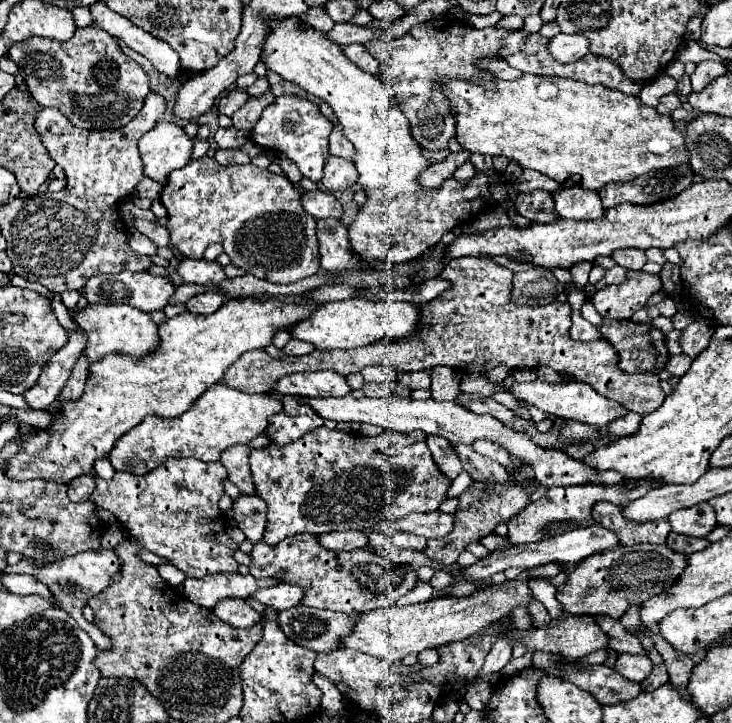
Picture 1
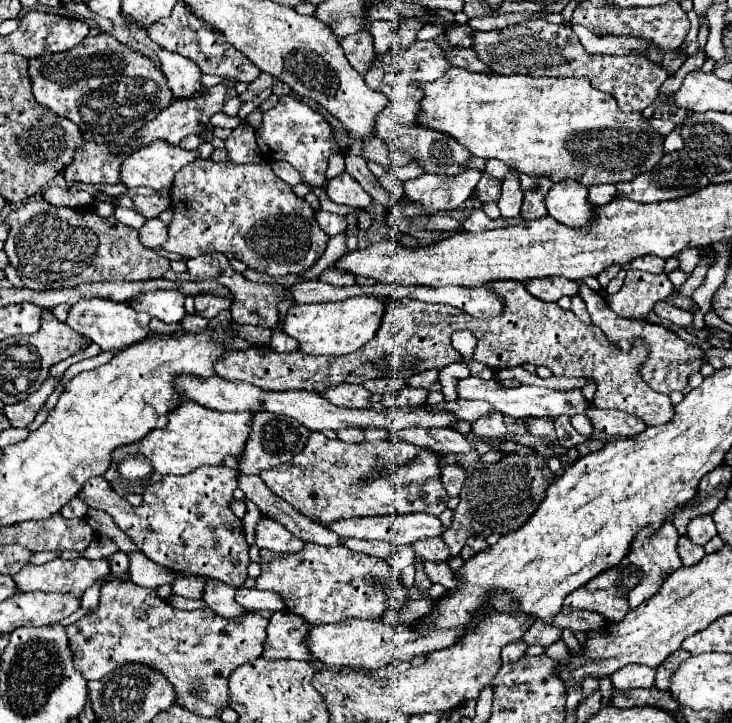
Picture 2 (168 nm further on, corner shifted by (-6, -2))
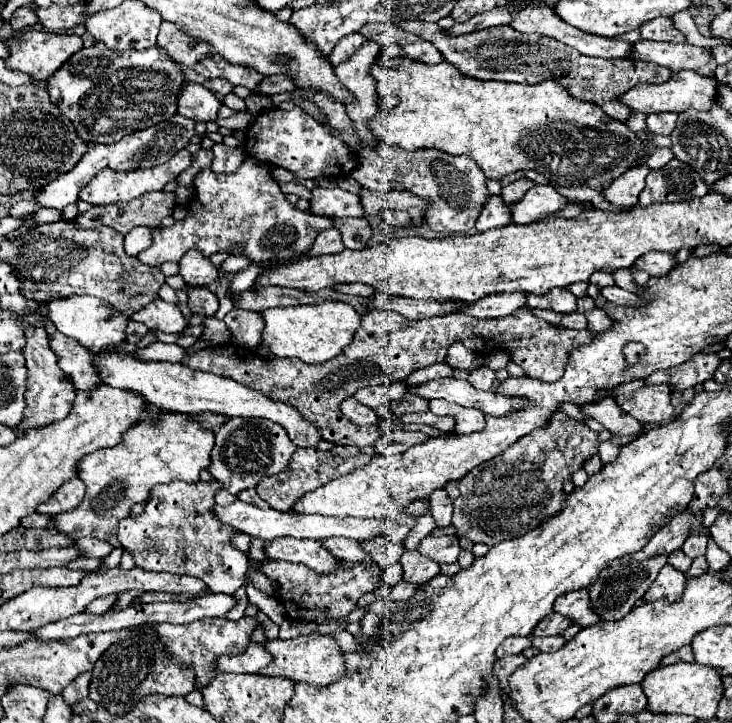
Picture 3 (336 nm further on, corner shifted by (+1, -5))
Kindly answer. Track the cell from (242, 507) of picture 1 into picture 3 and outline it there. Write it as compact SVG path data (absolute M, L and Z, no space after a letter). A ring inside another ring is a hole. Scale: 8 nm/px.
M294 537L272 539L270 543L266 543L264 553L270 559L304 563L318 573L332 573L338 567L338 561L334 559L334 555L328 553L320 545L320 541L312 541L312 539L294 539Z

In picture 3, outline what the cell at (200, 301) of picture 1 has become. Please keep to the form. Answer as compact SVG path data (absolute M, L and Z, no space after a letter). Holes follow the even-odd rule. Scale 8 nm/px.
M194 287L188 293L188 307L192 309L192 313L210 317L218 311L218 297L204 287Z

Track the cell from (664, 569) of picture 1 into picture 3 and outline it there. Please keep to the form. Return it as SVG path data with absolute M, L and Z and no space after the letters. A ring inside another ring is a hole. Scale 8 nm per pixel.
M570 591L570 595L560 595L554 603L554 611L572 619L582 627L596 625L600 621L596 611L592 611L590 607L588 591Z

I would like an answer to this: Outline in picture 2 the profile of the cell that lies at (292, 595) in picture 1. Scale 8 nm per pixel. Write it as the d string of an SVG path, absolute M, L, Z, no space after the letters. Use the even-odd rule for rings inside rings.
M239 588L235 592L235 600L245 610L271 610L279 612L285 610L285 604L281 604L281 598L275 592L261 592L257 588Z

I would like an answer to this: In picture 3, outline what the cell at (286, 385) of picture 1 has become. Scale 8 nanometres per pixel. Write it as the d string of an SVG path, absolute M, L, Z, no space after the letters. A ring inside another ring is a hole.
M346 397L346 399L340 403L340 411L342 411L354 425L374 425L374 423L380 421L370 407L358 403L354 397Z

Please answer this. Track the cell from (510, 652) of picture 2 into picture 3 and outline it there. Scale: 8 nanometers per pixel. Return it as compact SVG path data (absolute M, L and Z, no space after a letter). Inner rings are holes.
M510 637L506 639L498 649L496 649L496 657L506 657L506 655L516 655L516 653L522 653L524 649L528 649L532 643L530 643L530 637Z

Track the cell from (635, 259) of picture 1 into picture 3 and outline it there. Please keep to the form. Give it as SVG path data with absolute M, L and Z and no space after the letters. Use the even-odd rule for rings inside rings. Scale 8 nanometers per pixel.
M650 253L650 255L642 255L642 259L638 259L634 263L636 269L648 271L652 277L662 277L666 275L670 269L674 269L674 255L662 255L662 253Z

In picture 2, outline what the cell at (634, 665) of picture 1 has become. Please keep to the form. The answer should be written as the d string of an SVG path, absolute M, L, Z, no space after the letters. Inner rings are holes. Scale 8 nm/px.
M629 666L621 668L611 676L613 688L619 692L627 692L633 688L653 688L655 684L655 670L653 668L641 668L641 666Z

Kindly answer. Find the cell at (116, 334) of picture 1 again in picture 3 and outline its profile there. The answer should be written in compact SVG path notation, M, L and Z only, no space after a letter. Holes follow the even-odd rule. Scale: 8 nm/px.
M70 295L66 299L50 301L48 303L48 319L58 327L60 333L64 333L70 339L76 339L90 353L102 353L106 347L124 343L126 341L126 325L130 321L126 315L114 311L114 307L110 307L110 303L90 297L90 295Z

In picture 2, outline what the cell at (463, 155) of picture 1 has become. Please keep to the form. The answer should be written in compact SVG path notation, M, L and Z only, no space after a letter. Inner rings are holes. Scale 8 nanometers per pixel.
M469 168L461 176L425 176L403 184L403 198L419 202L433 212L449 212L461 208L475 190L481 172Z

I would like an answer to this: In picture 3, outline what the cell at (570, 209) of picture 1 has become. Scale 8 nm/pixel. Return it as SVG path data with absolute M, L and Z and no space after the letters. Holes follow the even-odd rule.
M534 185L528 193L512 205L514 223L538 223L544 221L566 207L568 199L562 197L552 185Z

